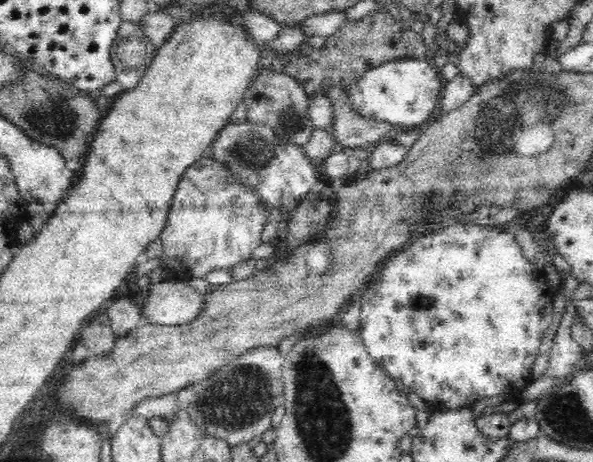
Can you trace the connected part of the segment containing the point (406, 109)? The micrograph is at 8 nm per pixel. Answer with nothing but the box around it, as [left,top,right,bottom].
[347,57,444,129]

